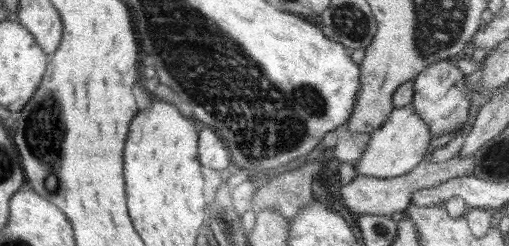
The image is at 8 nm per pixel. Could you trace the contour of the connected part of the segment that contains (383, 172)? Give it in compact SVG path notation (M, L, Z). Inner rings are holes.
M412 103L402 108L395 108L390 113L388 121L370 135L366 151L362 153L360 161L355 165L355 170L359 175L377 178L394 178L408 174L424 159L424 155L430 146L430 139L432 139L432 136L430 136L428 126L416 114Z

